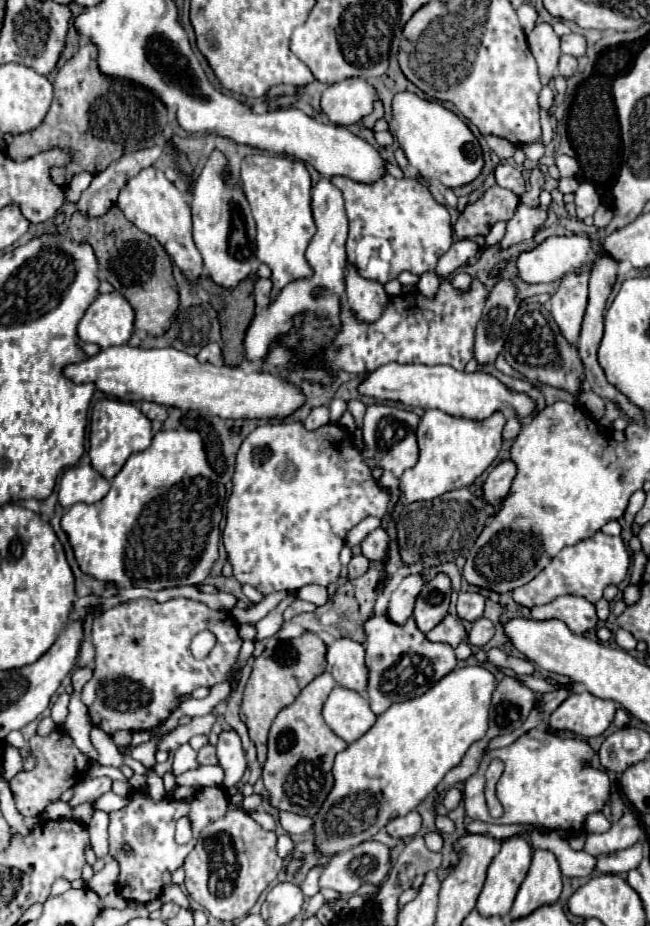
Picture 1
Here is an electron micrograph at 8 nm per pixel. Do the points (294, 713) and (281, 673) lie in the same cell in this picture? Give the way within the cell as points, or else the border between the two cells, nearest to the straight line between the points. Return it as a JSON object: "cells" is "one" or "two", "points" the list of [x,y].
{"cells":"two","points":[[271,728],[277,714],[283,708],[289,706],[289,704],[295,702],[301,690],[313,680]]}

